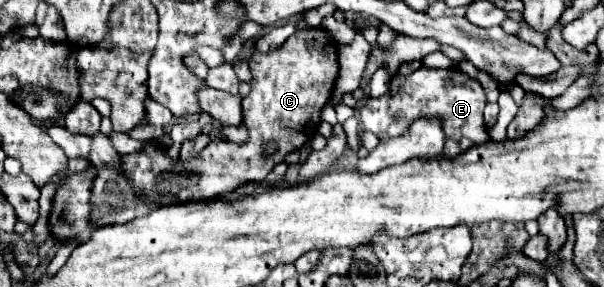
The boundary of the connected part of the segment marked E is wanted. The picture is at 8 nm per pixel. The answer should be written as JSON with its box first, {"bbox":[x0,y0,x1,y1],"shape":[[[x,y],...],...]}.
{"bbox":[360,67,490,155],"shape":[[[420,67],[418,71],[412,71],[410,75],[394,75],[390,79],[390,89],[386,95],[378,99],[368,99],[360,109],[362,127],[366,131],[372,131],[378,139],[390,139],[404,135],[412,121],[418,119],[440,119],[442,131],[446,135],[444,143],[444,155],[460,155],[468,147],[474,147],[478,143],[488,143],[490,135],[486,131],[482,111],[486,105],[484,89],[476,79],[468,79],[468,75],[462,75],[458,69],[428,69]]]}

